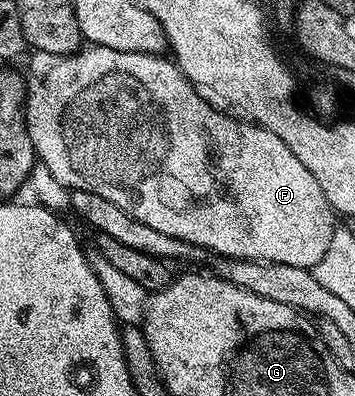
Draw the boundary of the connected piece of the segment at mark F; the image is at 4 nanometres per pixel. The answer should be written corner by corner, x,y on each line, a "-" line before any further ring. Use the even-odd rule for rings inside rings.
87,46
82,50
74,52
72,56
65,56
54,61
55,64
47,72
47,77
40,82
39,85
32,87
27,94
27,129
29,130
29,138
35,147
35,155
40,165
47,167
47,172
51,175
51,180
56,185
62,186
67,190
74,190
77,186
81,186
81,190
92,192
93,194
101,194
101,198
109,198
109,202
114,202
116,206
121,206
121,210
125,210
125,214
129,214
133,218
137,218
137,222
145,222
145,226
153,226
153,230
161,230
161,234
169,234
169,238
177,238
184,240
190,244
196,244
202,248
206,248
208,253
215,256
228,256
229,258
237,258
238,260
256,260
257,262
265,262
266,264
284,264
285,266
301,266
302,268
314,269
317,262
321,262
322,255
329,248
329,238
333,238
337,227
337,213
332,208
331,203
325,198
325,194
321,190
321,186
317,186
317,178
313,178
313,174
309,174
309,170
305,170
304,164
297,159
297,154
293,154
293,150
289,150
289,146
285,146
285,142
281,142
281,138
277,138
277,134
269,134
269,130
259,127
245,120
235,120
231,116
226,116
224,112
217,111
213,106
209,106
209,102
205,102
197,94
197,90
193,90
193,86
183,77
183,72
178,64
172,62
166,55
156,54
150,56
144,52
122,52
121,50
109,50
98,46
-
63,172
69,174
69,178
77,178
77,180
66,180
63,184

